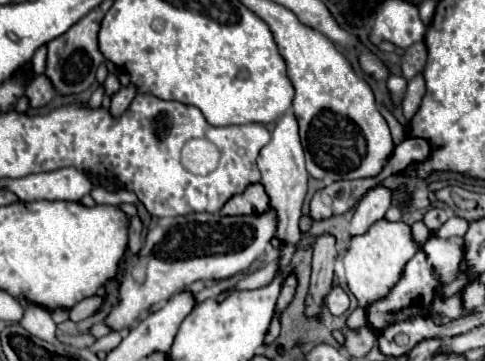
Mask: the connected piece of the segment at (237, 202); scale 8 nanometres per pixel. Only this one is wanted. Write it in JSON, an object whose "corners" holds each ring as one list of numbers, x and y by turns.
{"corners":[[249,184,245,192,233,196,223,208,223,216,239,216,239,214,263,214,269,208,269,198,261,184]]}

